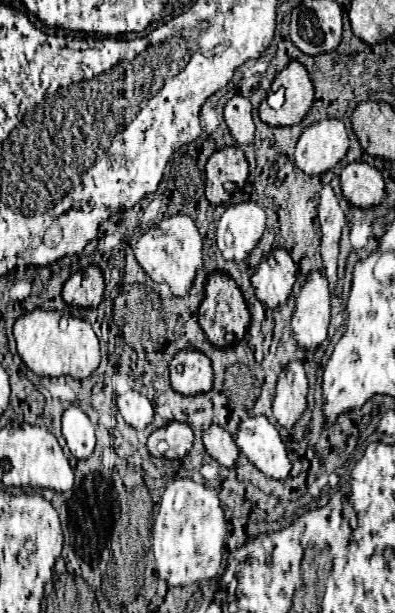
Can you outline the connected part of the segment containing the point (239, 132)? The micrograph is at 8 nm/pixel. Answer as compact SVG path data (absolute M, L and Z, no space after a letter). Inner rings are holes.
M235 95L233 99L227 101L225 111L223 111L225 123L231 131L231 137L237 143L251 143L253 141L253 133L255 133L255 125L253 125L253 117L251 117L251 103L249 99Z

